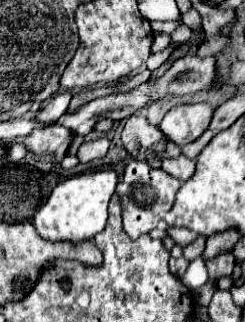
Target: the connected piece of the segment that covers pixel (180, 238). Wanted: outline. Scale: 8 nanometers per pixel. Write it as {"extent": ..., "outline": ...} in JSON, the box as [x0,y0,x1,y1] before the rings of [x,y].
{"extent":[167,228,197,248],"outline":[[[167,228],[167,234],[175,240],[175,244],[179,244],[181,248],[185,248],[187,244],[197,240],[197,234],[187,230],[187,228]]]}

